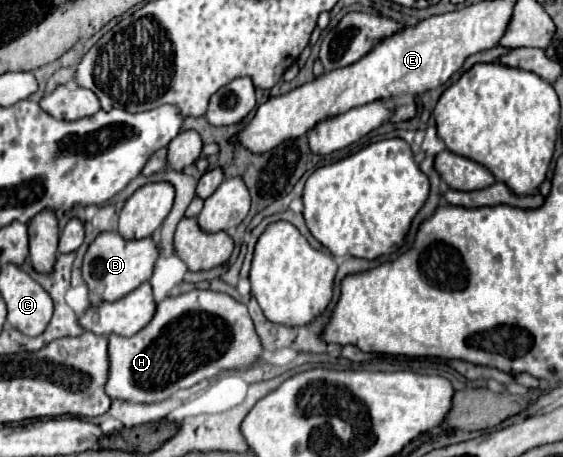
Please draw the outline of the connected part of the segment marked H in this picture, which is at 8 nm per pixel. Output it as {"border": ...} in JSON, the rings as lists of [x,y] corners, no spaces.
{"border":[[[191,290],[157,302],[151,322],[133,336],[109,334],[109,378],[105,392],[115,400],[159,402],[223,370],[251,368],[261,356],[261,340],[247,306],[223,292]]]}

